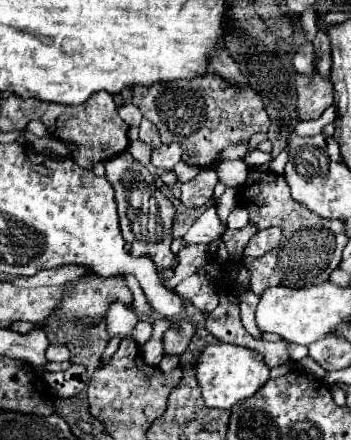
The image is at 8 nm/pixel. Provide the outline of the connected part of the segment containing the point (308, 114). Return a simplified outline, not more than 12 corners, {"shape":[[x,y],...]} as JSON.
{"shape":[[319,72],[297,74],[297,118],[317,120],[333,104]]}

